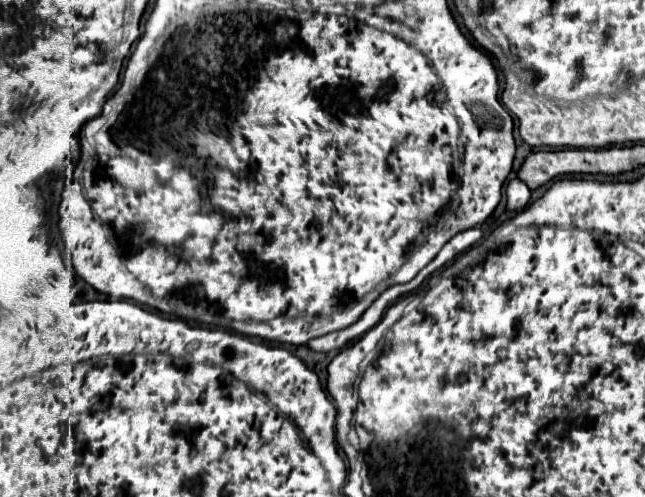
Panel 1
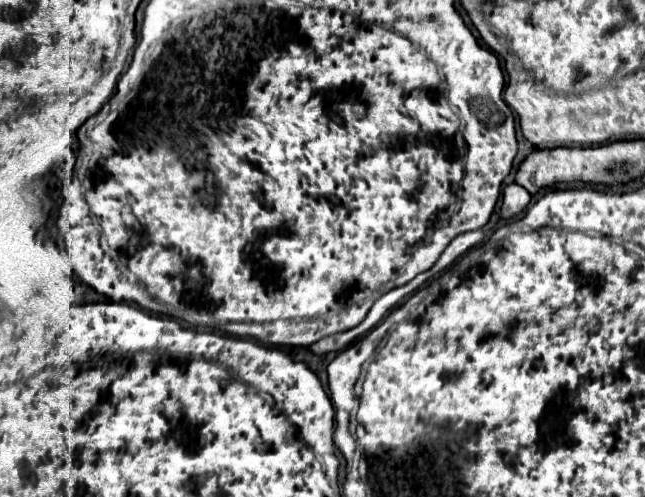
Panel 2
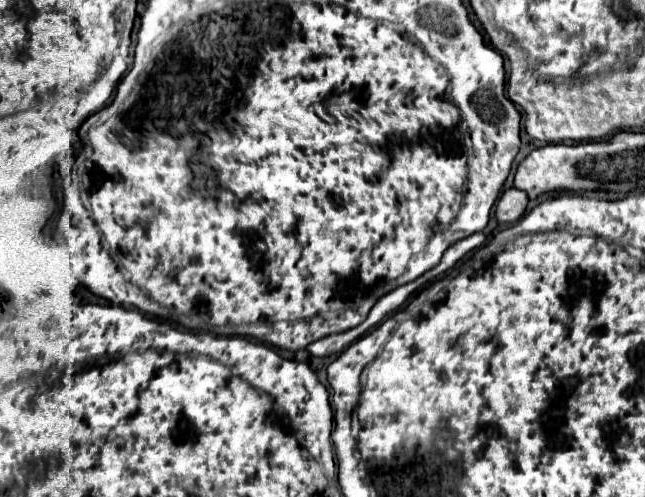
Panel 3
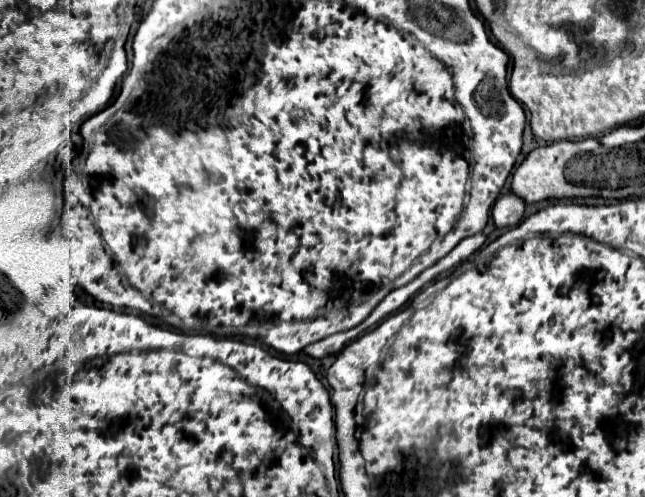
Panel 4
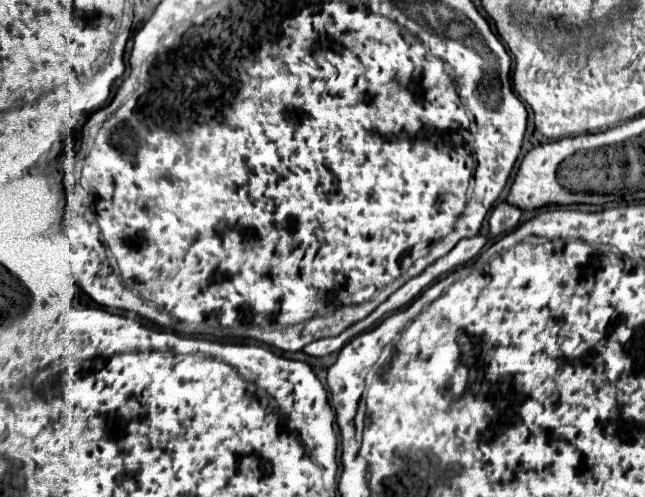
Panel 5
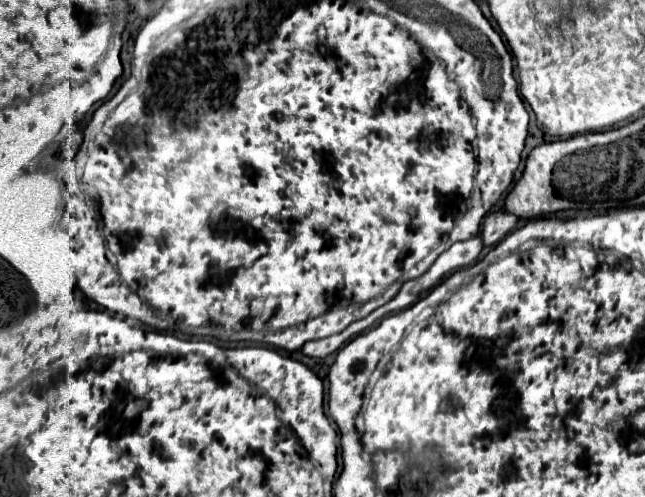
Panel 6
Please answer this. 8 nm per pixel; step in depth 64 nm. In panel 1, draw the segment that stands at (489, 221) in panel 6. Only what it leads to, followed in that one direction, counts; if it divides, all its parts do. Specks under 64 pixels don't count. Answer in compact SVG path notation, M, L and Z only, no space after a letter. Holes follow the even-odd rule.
M514 178L506 186L506 196L508 196L508 210L520 212L530 202L530 188L520 178Z

